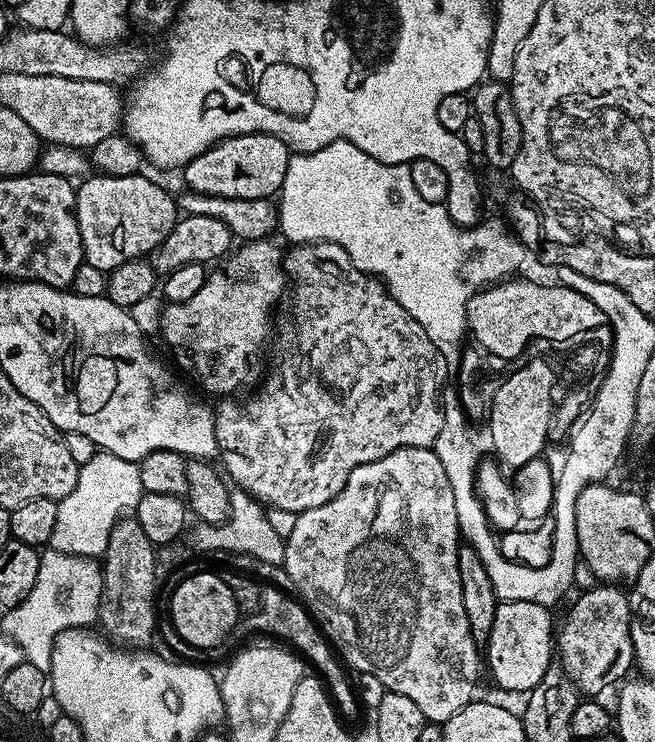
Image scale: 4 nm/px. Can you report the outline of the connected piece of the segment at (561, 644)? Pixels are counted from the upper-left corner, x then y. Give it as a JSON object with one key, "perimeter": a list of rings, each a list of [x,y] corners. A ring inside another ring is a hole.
{"perimeter":[[[601,583],[577,596],[564,626],[558,630],[558,664],[585,697],[596,698],[601,695],[599,692],[611,684],[619,685],[631,673],[628,671],[633,671],[632,607],[628,592],[615,584]]]}

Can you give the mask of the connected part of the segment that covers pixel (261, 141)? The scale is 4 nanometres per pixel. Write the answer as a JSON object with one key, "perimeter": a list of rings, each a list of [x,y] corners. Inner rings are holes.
{"perimeter":[[[265,132],[231,136],[184,165],[182,175],[187,187],[200,195],[232,199],[272,198],[279,193],[286,178],[289,155],[290,149],[279,138]]]}

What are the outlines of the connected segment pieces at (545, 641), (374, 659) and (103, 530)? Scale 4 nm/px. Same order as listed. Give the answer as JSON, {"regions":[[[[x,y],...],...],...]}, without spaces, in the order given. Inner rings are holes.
{"regions":[[[[506,600],[496,605],[494,626],[488,635],[486,645],[486,672],[492,675],[492,680],[500,688],[508,692],[527,694],[537,688],[546,674],[546,670],[554,664],[554,626],[552,616],[545,605],[538,602],[514,602]]],[[[399,448],[386,454],[386,458],[378,458],[374,462],[366,462],[366,466],[358,466],[358,470],[354,470],[350,478],[346,478],[346,486],[337,496],[330,498],[330,502],[297,515],[294,530],[284,542],[282,571],[290,574],[295,595],[316,619],[316,623],[328,637],[329,644],[342,657],[343,663],[349,669],[357,668],[360,672],[369,672],[381,684],[381,689],[406,694],[406,698],[412,699],[418,710],[422,710],[425,721],[441,726],[454,718],[458,710],[472,703],[477,695],[476,683],[480,680],[480,672],[482,676],[482,648],[470,630],[470,618],[466,616],[466,605],[462,602],[462,578],[458,570],[458,550],[461,546],[458,513],[454,511],[454,489],[450,487],[446,469],[442,467],[442,462],[438,462],[438,454],[432,448]]],[[[97,451],[90,462],[80,465],[74,490],[70,490],[70,494],[58,501],[58,519],[54,522],[54,534],[50,534],[47,547],[62,554],[103,557],[114,526],[129,514],[135,513],[144,493],[137,461],[118,458],[118,454]]]]}

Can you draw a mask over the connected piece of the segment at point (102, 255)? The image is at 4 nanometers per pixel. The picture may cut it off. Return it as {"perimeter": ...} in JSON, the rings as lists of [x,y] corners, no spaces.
{"perimeter":[[[92,174],[81,179],[76,188],[76,217],[84,247],[84,263],[98,266],[98,270],[107,274],[126,262],[155,253],[170,230],[174,230],[178,204],[162,185],[147,180],[144,174]]]}

